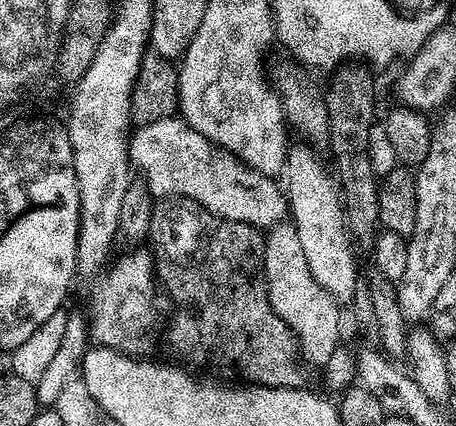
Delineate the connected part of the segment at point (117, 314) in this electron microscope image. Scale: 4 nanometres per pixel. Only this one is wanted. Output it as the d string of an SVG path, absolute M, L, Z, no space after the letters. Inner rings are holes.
M125 253L101 278L89 297L88 336L94 346L117 349L130 355L144 354L149 341L149 328L157 321L153 296L159 293L155 284L153 254ZM154 285L154 286L153 286ZM93 316L93 317L92 317Z

